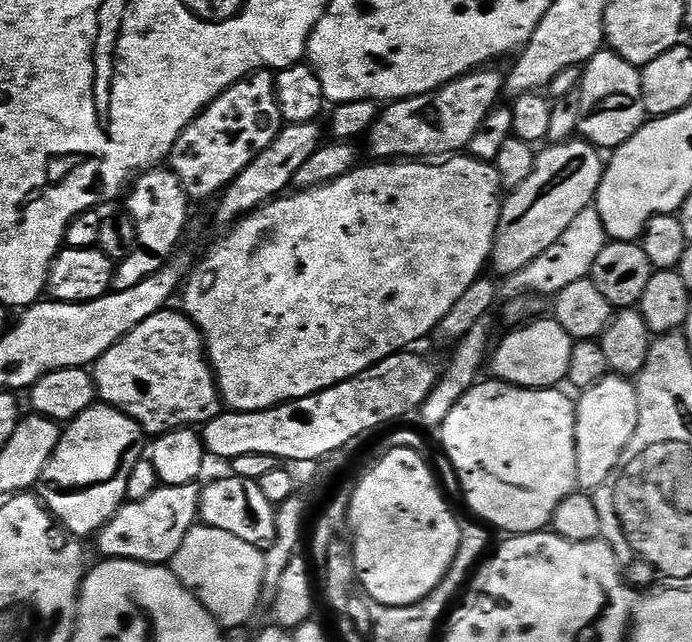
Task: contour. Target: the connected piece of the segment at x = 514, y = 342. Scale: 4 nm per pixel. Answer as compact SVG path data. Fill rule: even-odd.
M540 319L513 327L512 333L500 345L495 345L490 356L490 372L492 368L491 375L495 379L519 388L554 388L567 381L573 338L562 330L556 319Z

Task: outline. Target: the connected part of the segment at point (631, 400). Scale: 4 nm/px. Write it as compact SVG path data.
M610 374L598 386L585 388L576 400L576 449L578 450L577 485L592 494L612 479L620 467L624 451L634 438L638 426L638 394L635 383L623 376Z

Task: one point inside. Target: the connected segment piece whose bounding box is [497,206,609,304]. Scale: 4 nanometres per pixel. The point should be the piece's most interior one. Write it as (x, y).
(571, 259)

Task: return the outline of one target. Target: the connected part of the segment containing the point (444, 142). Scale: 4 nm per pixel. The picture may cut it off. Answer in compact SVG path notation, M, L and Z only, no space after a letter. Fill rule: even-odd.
M488 66L483 70L477 70L474 72L467 72L462 78L458 78L454 82L450 82L446 86L442 86L436 92L428 92L424 96L412 96L408 100L398 100L387 105L388 108L379 113L376 117L376 121L374 122L374 126L368 131L366 137L366 143L368 143L368 148L373 152L373 157L376 158L444 158L449 154L460 154L465 151L468 147L468 143L470 142L470 138L474 138L474 134L478 134L478 130L482 126L482 122L486 122L486 118L492 111L495 110L496 107L501 103L500 96L502 97L502 93L504 92L504 78L505 73L495 72L495 67Z

